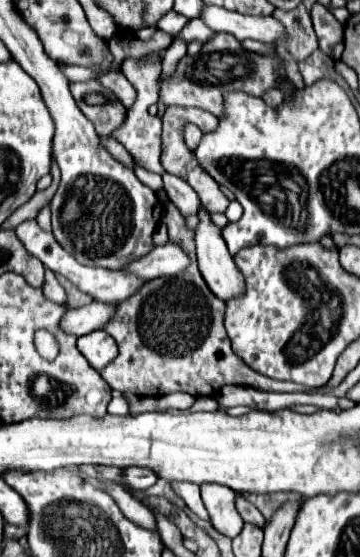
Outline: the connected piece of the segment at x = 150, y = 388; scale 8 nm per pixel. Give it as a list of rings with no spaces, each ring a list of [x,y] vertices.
[[[173,203],[165,205],[163,221],[169,227],[169,241],[177,243],[191,263],[175,277],[147,281],[129,299],[115,305],[113,319],[103,325],[103,331],[109,333],[119,347],[119,355],[101,371],[101,377],[111,385],[111,389],[139,397],[161,397],[175,391],[205,397],[217,395],[223,385],[249,385],[279,393],[305,391],[303,385],[275,381],[251,371],[231,351],[231,339],[223,327],[225,303],[213,295],[197,269],[193,231],[185,227],[183,215]]]

